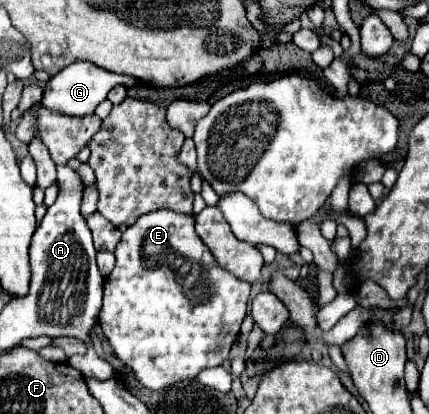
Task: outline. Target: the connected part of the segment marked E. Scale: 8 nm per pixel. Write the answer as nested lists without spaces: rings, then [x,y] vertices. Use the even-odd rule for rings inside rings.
[[[159,209],[159,211],[151,211],[139,217],[137,223],[131,225],[123,233],[119,245],[115,247],[115,257],[117,257],[115,269],[105,279],[105,295],[103,295],[103,307],[99,313],[99,325],[109,345],[113,347],[115,355],[135,373],[137,381],[143,387],[151,391],[161,391],[179,381],[195,379],[203,369],[217,367],[229,357],[229,351],[239,335],[243,317],[247,313],[251,285],[247,281],[237,279],[233,273],[217,265],[215,257],[209,253],[209,249],[205,249],[205,243],[195,233],[193,215],[181,215],[169,209]],[[171,253],[183,255],[183,259],[189,261],[189,265],[191,263],[201,265],[203,269],[201,277],[209,281],[207,299],[193,303],[187,297],[181,283],[183,279],[181,271],[175,271],[169,265]]]

